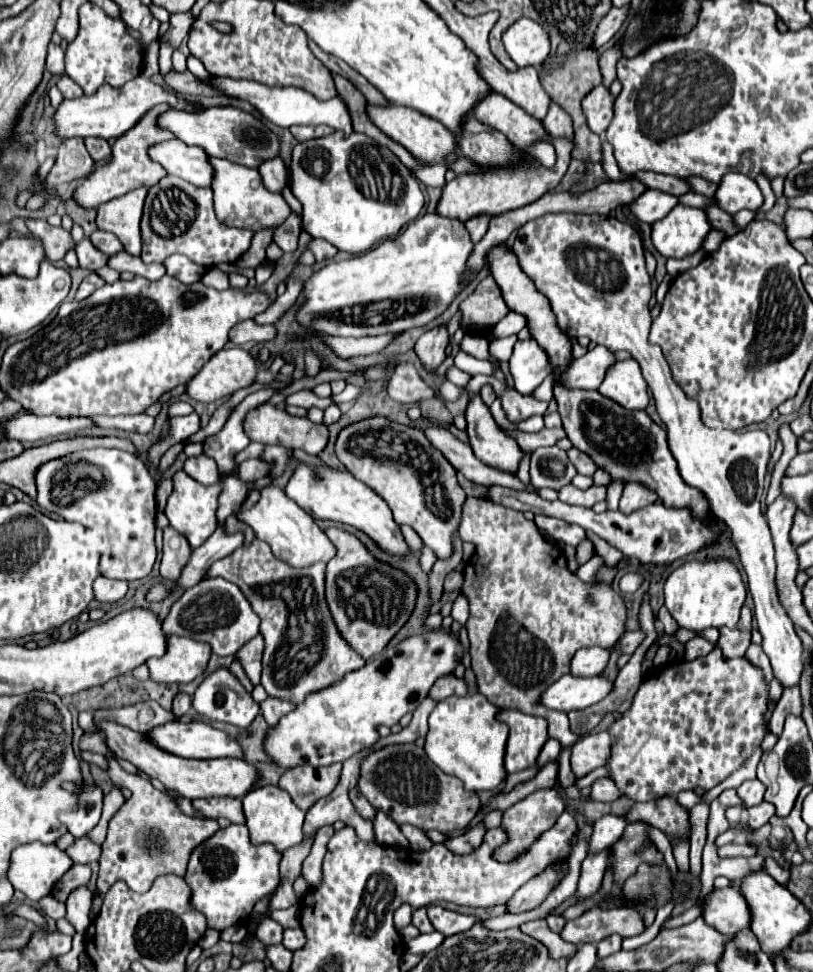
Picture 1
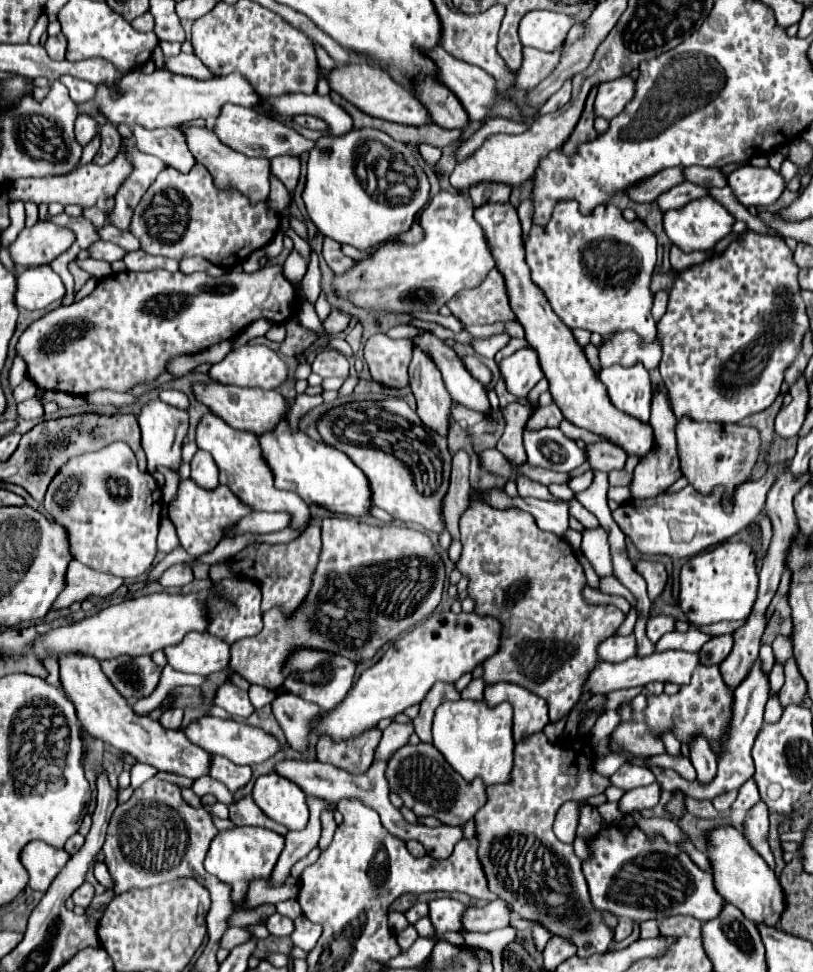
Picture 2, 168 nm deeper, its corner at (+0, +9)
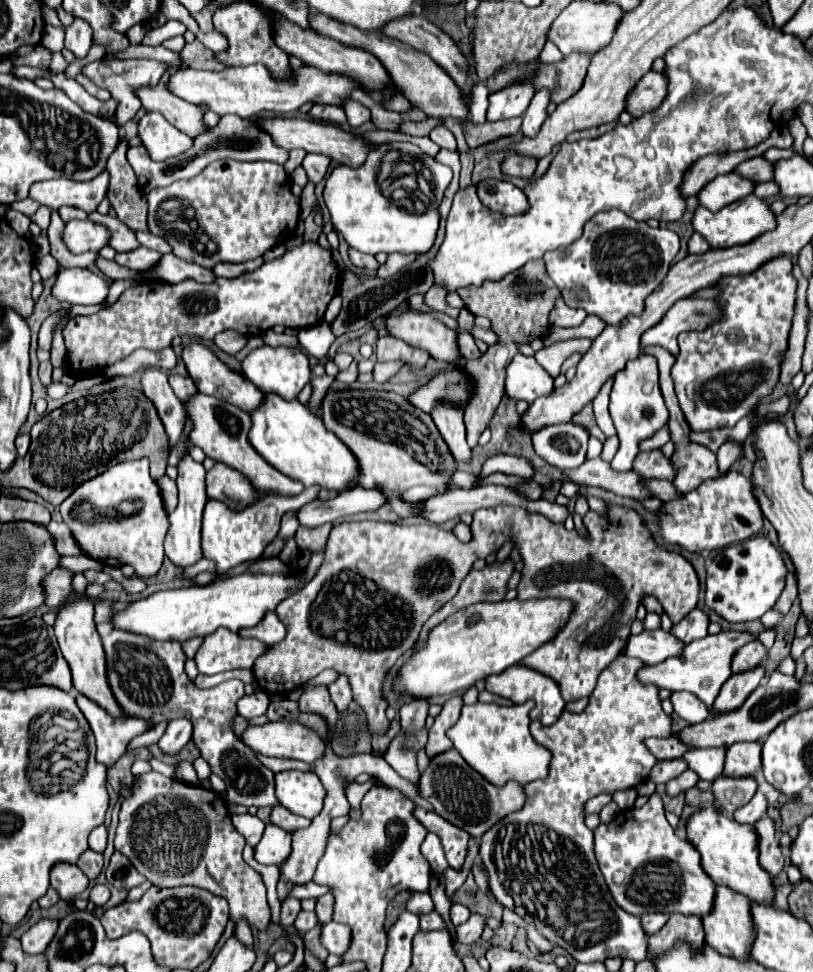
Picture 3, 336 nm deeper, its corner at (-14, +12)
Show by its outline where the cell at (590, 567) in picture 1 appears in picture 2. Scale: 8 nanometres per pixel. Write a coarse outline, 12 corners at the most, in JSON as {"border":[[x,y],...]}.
{"border":[[600,577],[604,593],[622,595],[632,605],[634,597],[614,577]]}

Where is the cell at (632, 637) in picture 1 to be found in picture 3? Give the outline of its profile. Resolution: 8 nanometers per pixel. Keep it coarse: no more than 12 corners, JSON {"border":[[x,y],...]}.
{"border":[[694,608],[670,632],[690,644],[708,636],[708,614]]}

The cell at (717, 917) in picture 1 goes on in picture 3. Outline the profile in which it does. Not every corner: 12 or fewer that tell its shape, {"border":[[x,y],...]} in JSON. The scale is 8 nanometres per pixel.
{"border":[[654,792],[594,830],[628,914],[704,916],[716,884]]}

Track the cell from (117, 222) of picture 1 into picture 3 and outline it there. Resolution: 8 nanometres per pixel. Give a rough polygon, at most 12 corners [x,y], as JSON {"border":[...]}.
{"border":[[222,116],[186,154],[128,162],[142,192],[194,178],[216,160],[286,164],[286,148],[252,120]]}

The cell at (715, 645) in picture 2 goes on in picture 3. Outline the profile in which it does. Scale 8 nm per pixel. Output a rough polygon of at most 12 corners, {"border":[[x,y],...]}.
{"border":[[746,644],[732,660],[732,672],[748,672],[766,662],[768,650]]}

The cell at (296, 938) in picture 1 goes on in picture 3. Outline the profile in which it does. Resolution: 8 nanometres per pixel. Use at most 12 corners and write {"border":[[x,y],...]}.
{"border":[[322,924],[322,944],[344,954],[352,944],[346,924]]}

